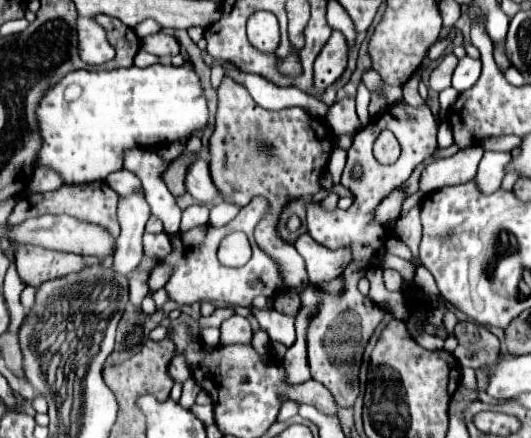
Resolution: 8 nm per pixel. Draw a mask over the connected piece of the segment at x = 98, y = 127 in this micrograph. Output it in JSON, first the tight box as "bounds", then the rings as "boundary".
{"bounds":[35,63,207,183],"boundary":[[[157,63],[143,69],[131,65],[111,71],[79,69],[65,75],[45,91],[37,107],[37,123],[43,143],[37,153],[35,167],[53,169],[65,183],[91,183],[123,169],[123,157],[129,149],[155,149],[161,143],[191,137],[193,131],[207,125],[207,101],[197,73],[185,65],[175,67]]]}

